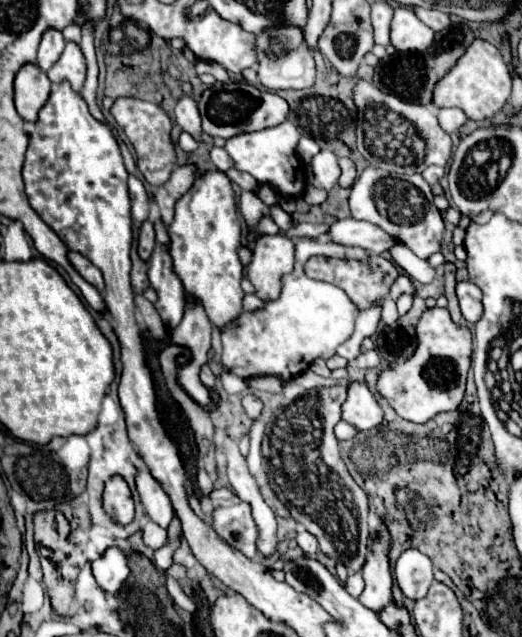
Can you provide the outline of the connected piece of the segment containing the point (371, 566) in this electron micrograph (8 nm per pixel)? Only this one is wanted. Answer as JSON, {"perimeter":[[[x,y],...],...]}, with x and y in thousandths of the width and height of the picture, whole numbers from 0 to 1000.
{"perimeter":[[[726,824],[726,846],[711,856],[711,868],[703,868],[703,884],[695,890],[695,909],[699,909],[699,928],[692,931],[688,943],[707,953],[718,962],[730,962],[738,950],[749,943],[749,893],[745,893],[745,865],[749,846],[734,824]]]}

